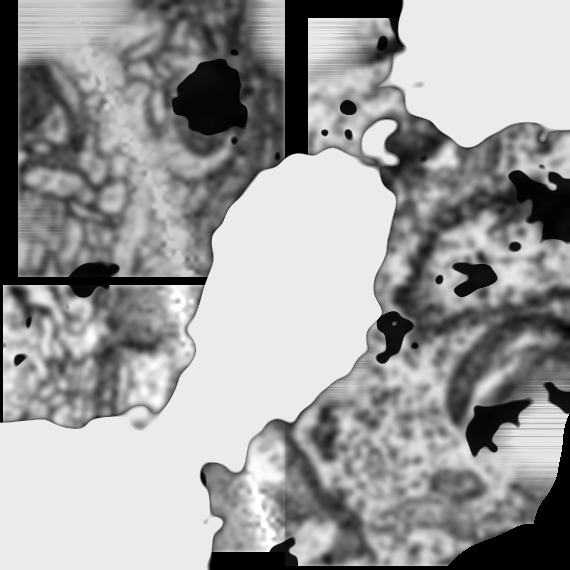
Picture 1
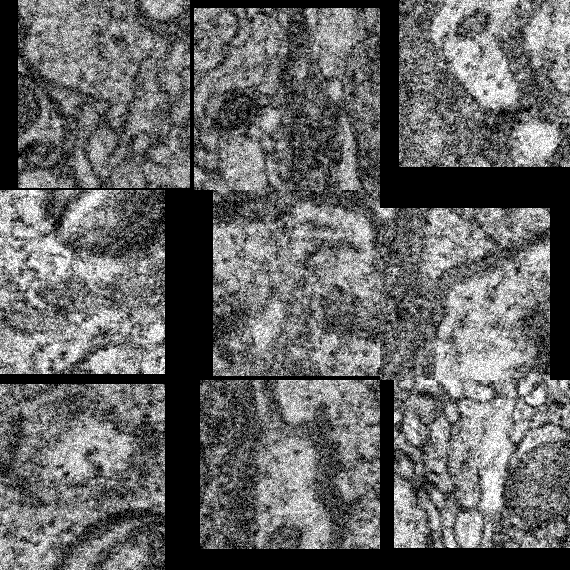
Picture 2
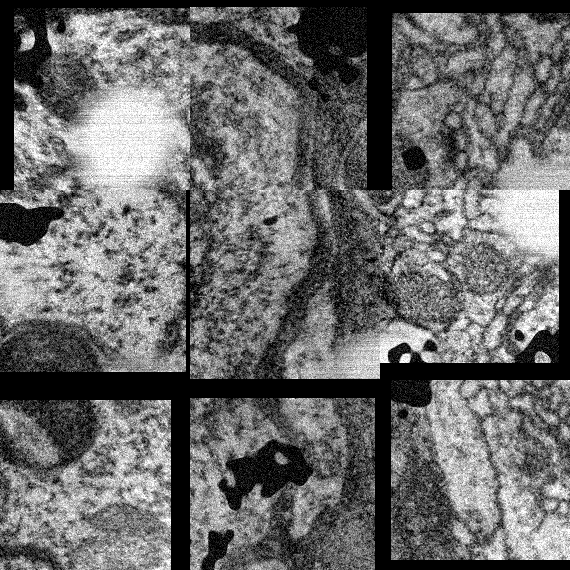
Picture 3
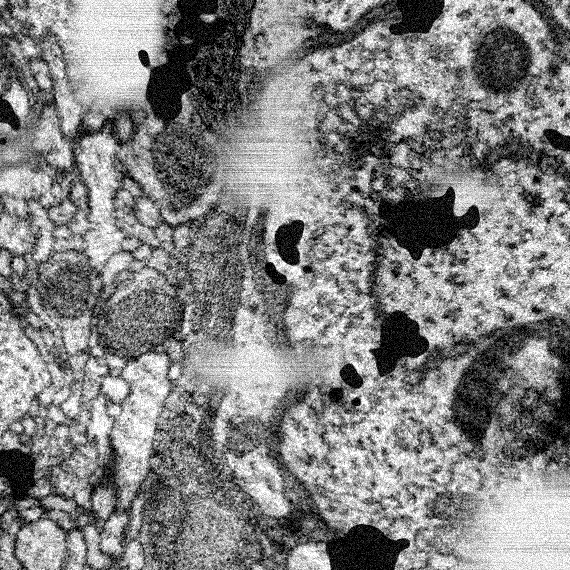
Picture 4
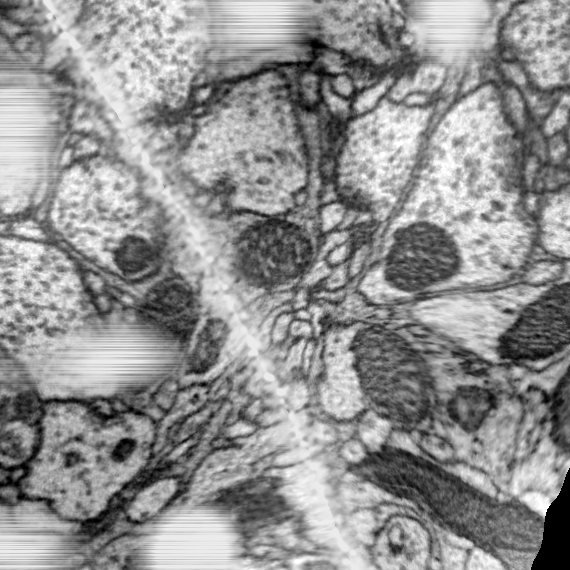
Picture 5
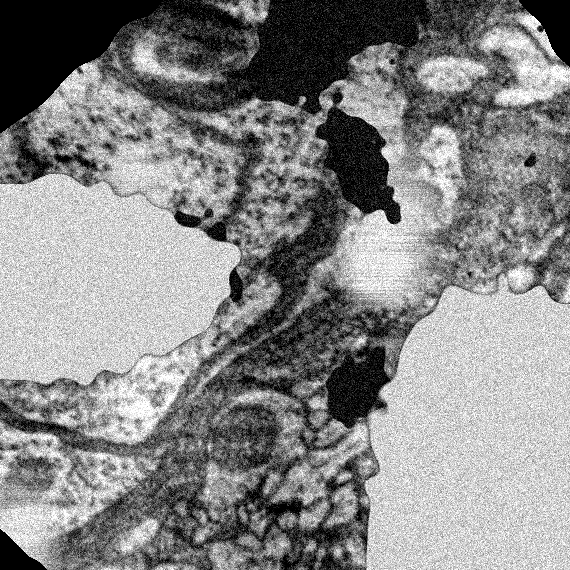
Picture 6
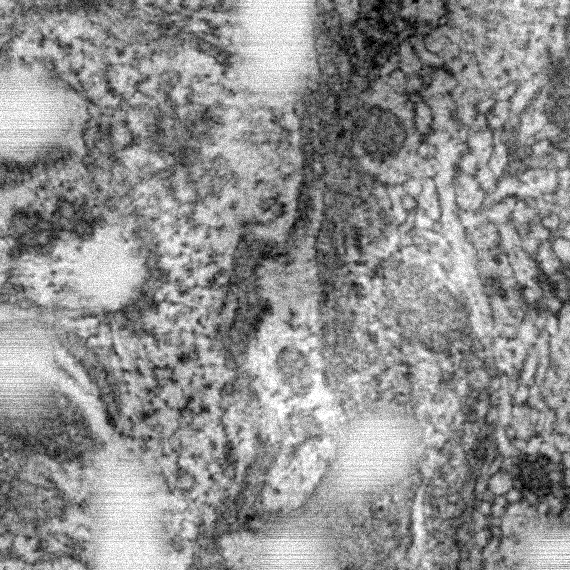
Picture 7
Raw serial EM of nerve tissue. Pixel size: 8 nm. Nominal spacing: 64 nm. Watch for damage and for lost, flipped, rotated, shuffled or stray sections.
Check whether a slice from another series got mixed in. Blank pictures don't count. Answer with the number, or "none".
5

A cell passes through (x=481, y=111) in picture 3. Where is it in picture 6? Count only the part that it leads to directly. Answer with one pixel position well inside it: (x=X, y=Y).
(x=286, y=519)

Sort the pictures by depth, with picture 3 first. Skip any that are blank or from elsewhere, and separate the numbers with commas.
3, 4, 6, 1, 7, 2

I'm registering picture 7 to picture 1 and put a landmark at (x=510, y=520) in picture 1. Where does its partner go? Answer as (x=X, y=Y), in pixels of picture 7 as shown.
(x=62, y=542)

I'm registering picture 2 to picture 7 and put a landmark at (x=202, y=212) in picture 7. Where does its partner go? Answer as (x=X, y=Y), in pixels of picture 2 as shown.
(x=366, y=385)

